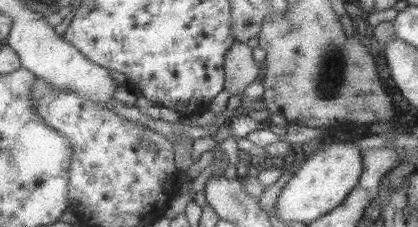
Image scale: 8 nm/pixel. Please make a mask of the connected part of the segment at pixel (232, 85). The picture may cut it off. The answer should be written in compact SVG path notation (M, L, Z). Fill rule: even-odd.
M236 40L227 53L224 60L226 71L225 89L230 94L242 94L250 86L250 83L258 80L261 65L252 58L252 47L248 47L246 42Z

